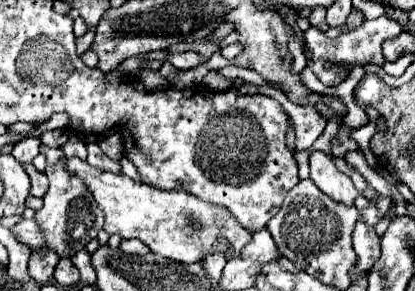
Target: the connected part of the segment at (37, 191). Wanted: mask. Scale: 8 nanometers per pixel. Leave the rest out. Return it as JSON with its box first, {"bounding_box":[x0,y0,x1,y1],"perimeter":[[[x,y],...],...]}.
{"bounding_box":[24,164,48,198],"perimeter":[[[24,164],[24,170],[28,172],[28,176],[32,180],[32,196],[42,198],[48,192],[48,178],[46,178],[46,174],[40,174],[32,164]]]}

